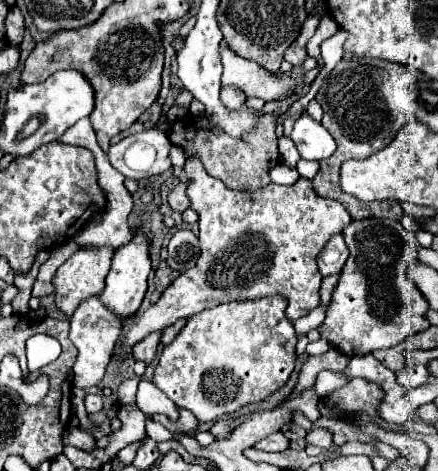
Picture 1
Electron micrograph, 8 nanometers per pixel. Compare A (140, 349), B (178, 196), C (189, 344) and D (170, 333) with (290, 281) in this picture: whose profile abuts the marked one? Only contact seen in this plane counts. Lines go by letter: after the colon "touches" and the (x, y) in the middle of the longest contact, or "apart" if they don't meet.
A: touches (144, 335)
B: touches (187, 195)
C: touches (248, 299)
D: touches (173, 322)

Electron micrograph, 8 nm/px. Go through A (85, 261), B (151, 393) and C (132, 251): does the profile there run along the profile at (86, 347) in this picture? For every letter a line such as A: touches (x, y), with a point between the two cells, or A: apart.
A: touches (82, 302)
B: apart
C: touches (110, 309)

